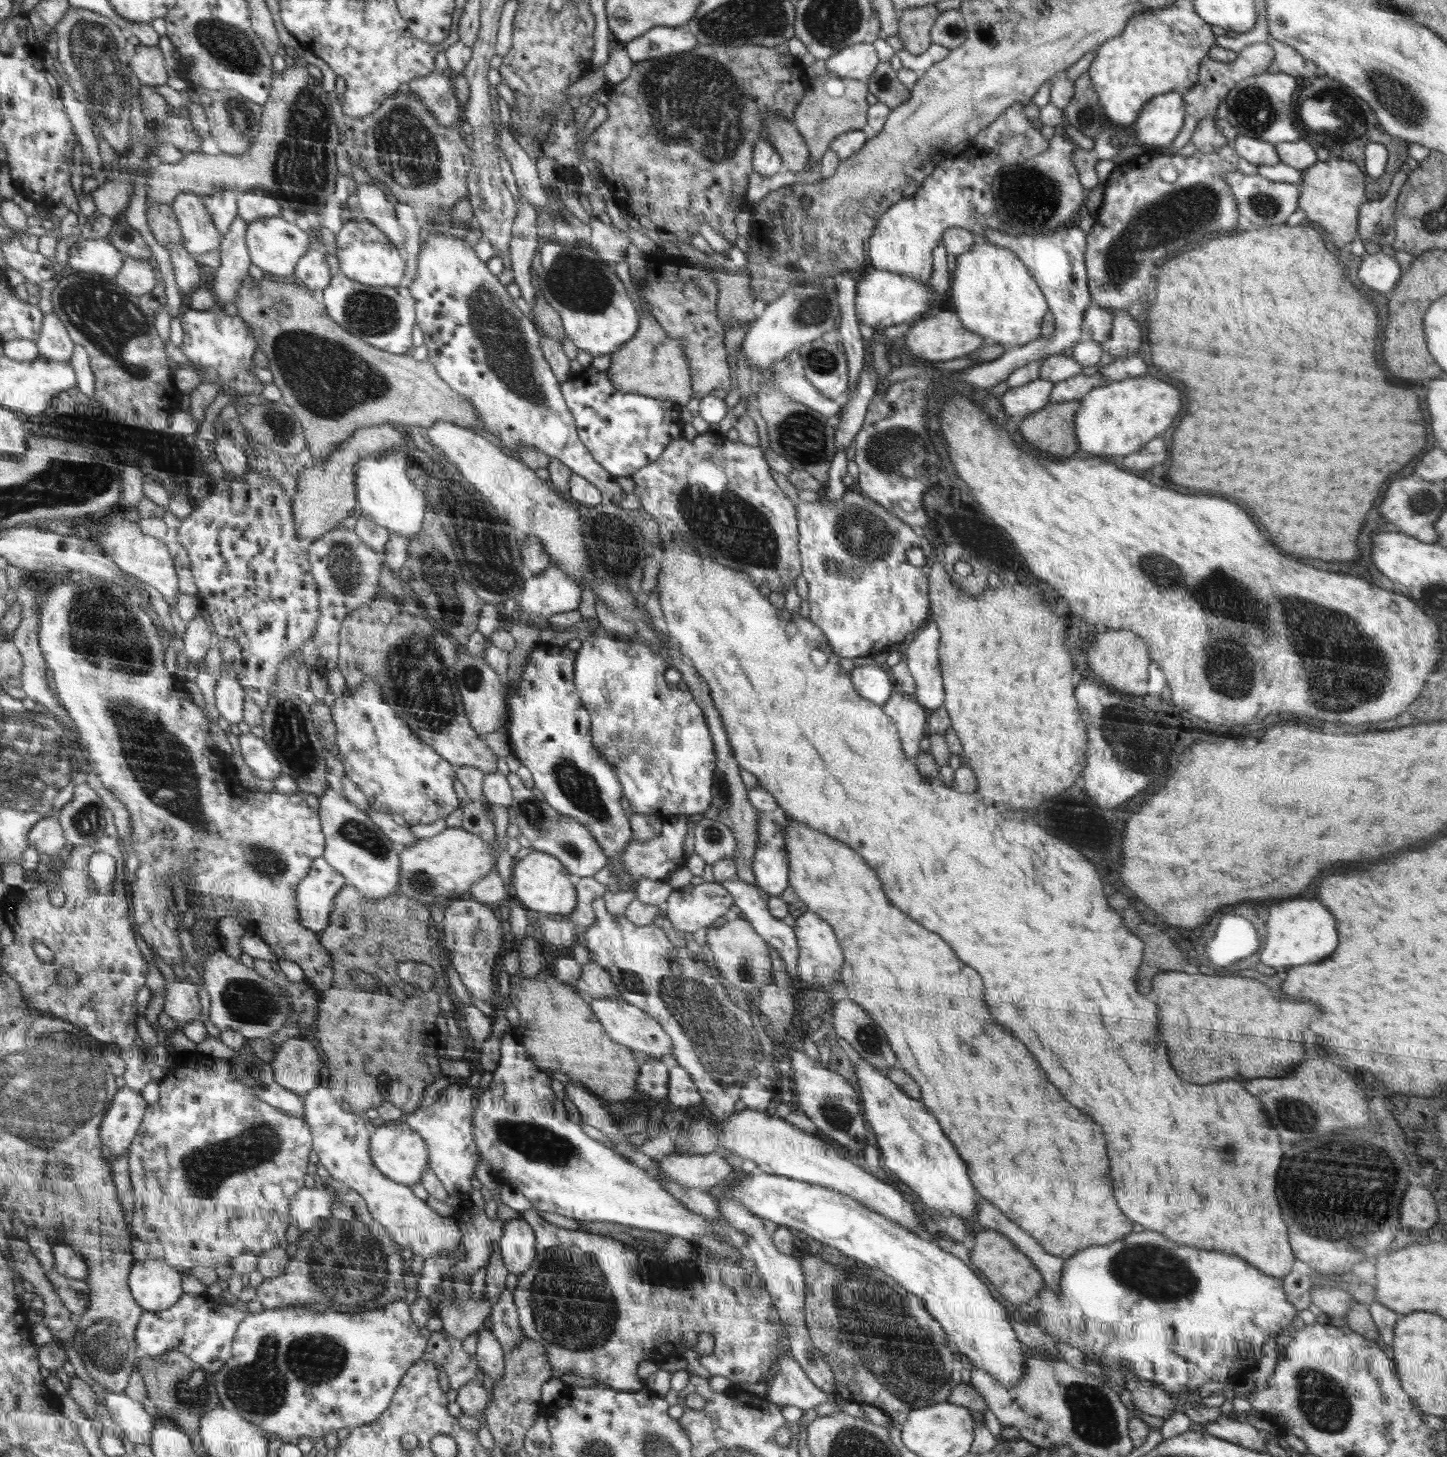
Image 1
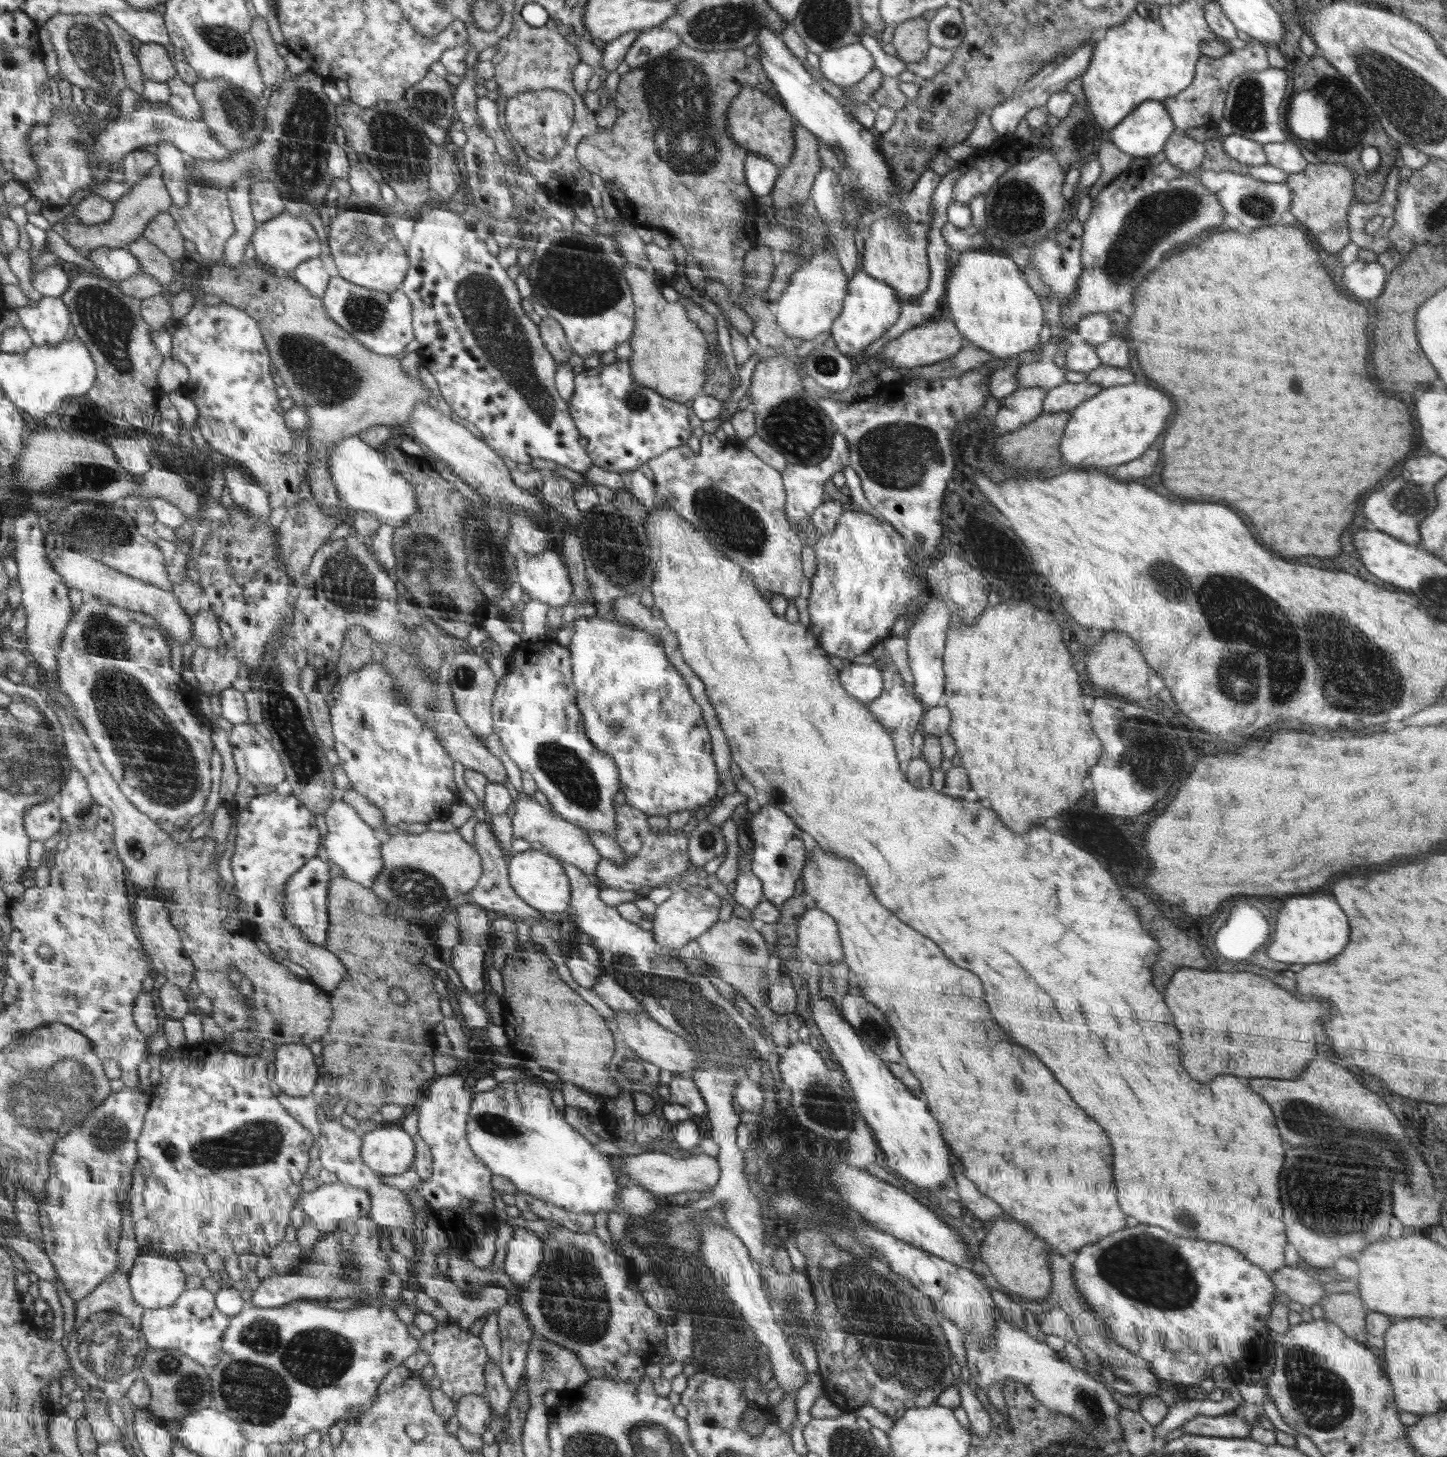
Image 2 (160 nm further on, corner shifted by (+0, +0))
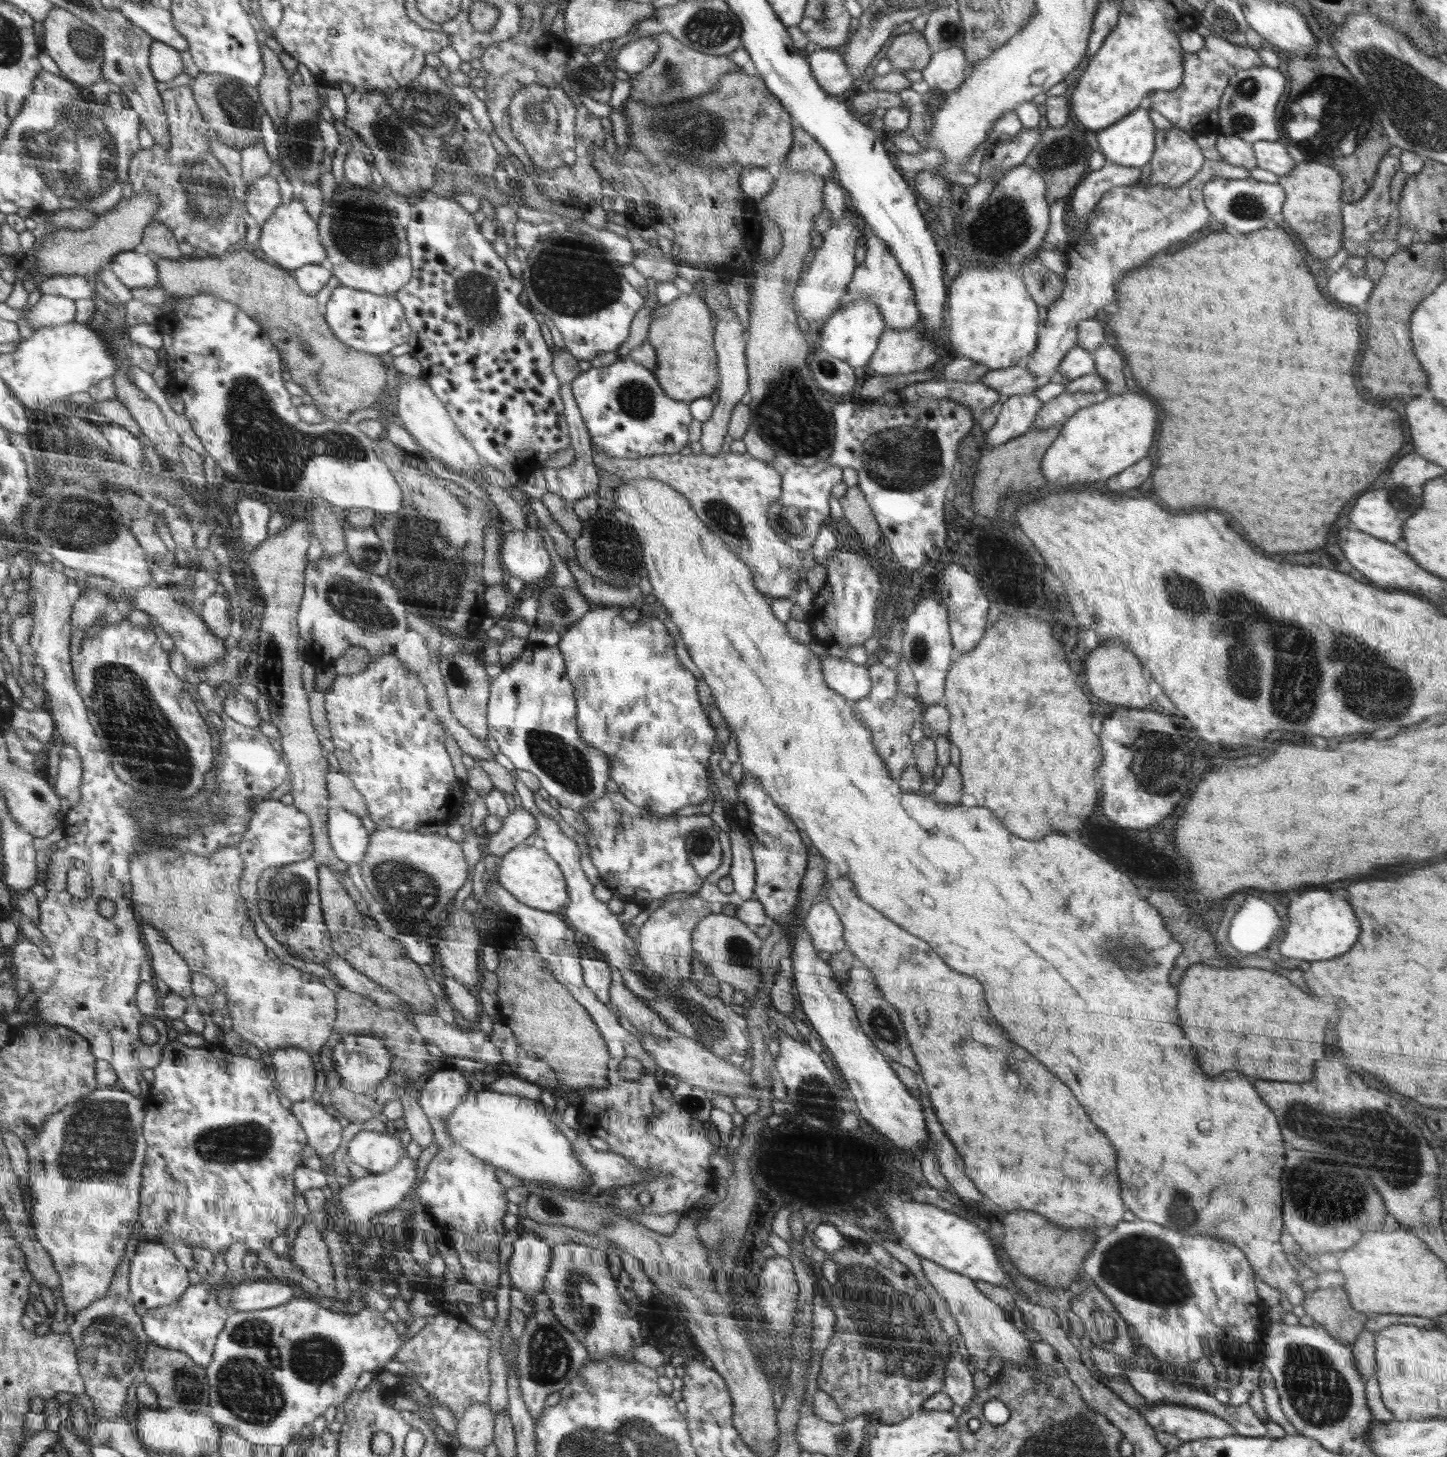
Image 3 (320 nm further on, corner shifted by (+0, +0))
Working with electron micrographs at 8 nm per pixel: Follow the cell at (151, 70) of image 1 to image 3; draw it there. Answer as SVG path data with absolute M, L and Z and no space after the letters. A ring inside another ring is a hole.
M162 41L153 44L150 66L159 82L170 82L184 74L182 51Z

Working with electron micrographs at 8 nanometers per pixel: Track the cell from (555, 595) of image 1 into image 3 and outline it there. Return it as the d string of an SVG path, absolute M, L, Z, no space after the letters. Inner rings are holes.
M531 528L504 533L500 557L507 577L516 577L525 583L546 576L552 566L544 540Z

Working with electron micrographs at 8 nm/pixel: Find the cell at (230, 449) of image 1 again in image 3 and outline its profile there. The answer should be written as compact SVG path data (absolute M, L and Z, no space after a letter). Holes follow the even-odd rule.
M243 498L237 502L237 514L242 526L242 551L250 553L267 538L267 524L272 513L260 500Z

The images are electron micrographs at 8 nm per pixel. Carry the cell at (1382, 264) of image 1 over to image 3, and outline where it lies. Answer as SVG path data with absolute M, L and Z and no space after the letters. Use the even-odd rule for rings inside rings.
M1342 267L1337 272L1331 272L1330 280L1326 282L1326 292L1330 298L1364 308L1370 293L1374 290L1375 284L1368 275L1356 276L1346 267Z

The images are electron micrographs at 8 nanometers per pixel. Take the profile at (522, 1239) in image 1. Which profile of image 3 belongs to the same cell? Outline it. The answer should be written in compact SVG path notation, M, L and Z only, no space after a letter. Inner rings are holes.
M523 1232L512 1244L514 1251L509 1258L507 1267L511 1278L511 1283L520 1292L527 1296L538 1294L544 1291L545 1276L549 1272L550 1246L542 1242L534 1232Z

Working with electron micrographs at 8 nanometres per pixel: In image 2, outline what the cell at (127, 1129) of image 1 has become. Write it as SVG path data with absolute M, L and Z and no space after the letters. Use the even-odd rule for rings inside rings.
M126 1087L116 1092L84 1123L74 1127L57 1144L53 1154L53 1177L49 1183L49 1195L39 1205L44 1231L44 1245L64 1282L69 1296L78 1305L104 1284L120 1267L120 1243L125 1226L125 1206L133 1202L134 1172L141 1156L139 1140L145 1130L145 1118L149 1114L152 1095L146 1096L137 1088Z

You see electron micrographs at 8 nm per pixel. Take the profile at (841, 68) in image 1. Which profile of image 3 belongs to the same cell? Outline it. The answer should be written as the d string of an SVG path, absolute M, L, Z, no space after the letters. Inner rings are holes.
M816 49L806 54L814 78L821 84L821 88L832 97L845 98L846 90L852 90L854 74L844 60L841 49Z

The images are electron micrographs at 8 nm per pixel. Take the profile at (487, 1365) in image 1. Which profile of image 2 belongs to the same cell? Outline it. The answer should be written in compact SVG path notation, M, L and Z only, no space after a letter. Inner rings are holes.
M488 1360L485 1367L486 1390L485 1398L498 1416L507 1416L509 1404L513 1395L504 1380L501 1368L495 1362Z

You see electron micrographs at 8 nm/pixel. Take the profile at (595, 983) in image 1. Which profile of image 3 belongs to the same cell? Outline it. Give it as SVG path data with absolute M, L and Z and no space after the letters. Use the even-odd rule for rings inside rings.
M611 966L610 1003L640 1033L650 1033L662 1038L668 1035L669 1026L660 1020L652 1008L628 990L623 975L615 966Z

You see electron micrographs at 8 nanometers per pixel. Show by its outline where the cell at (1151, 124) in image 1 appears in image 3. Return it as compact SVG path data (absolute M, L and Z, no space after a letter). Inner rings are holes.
M1145 103L1126 115L1125 118L1121 118L1113 127L1096 133L1098 146L1106 161L1126 167L1142 167L1149 162L1155 149L1156 128L1148 116L1148 109Z

